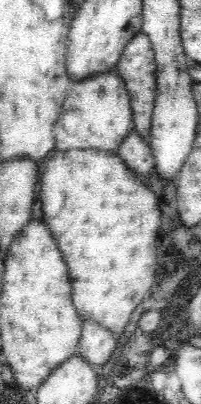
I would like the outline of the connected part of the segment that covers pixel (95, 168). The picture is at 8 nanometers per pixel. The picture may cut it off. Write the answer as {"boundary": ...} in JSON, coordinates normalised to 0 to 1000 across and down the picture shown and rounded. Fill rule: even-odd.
{"boundary":[[[378,369],[299,379],[279,374],[249,396],[219,399],[219,423],[209,423],[209,455],[199,460],[199,498],[209,498],[209,542],[224,564],[239,564],[259,592],[279,601],[279,614],[299,624],[308,646],[338,663],[338,681],[358,708],[348,708],[348,738],[358,738],[358,755],[378,762],[378,775],[408,785],[408,792],[448,790],[488,807],[507,807],[532,822],[557,822],[597,839],[597,827],[617,822],[637,802],[647,782],[662,775],[687,775],[687,752],[706,740],[736,735],[741,718],[766,703],[771,683],[786,668],[776,666],[776,579],[786,577],[801,550],[801,522],[786,512],[781,498],[761,478],[726,460],[726,453],[697,448],[697,441],[667,438],[657,423],[627,413],[627,403],[597,396],[582,379],[527,379],[517,374],[478,374],[438,369],[423,374],[388,374]]]}

